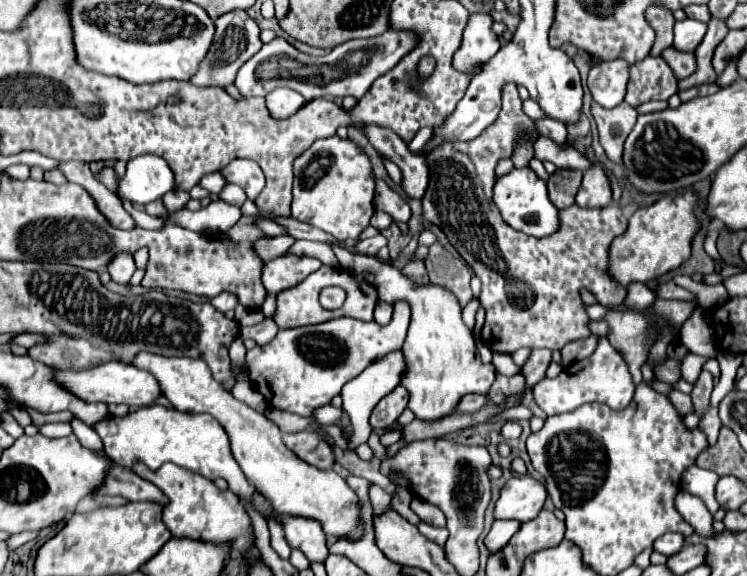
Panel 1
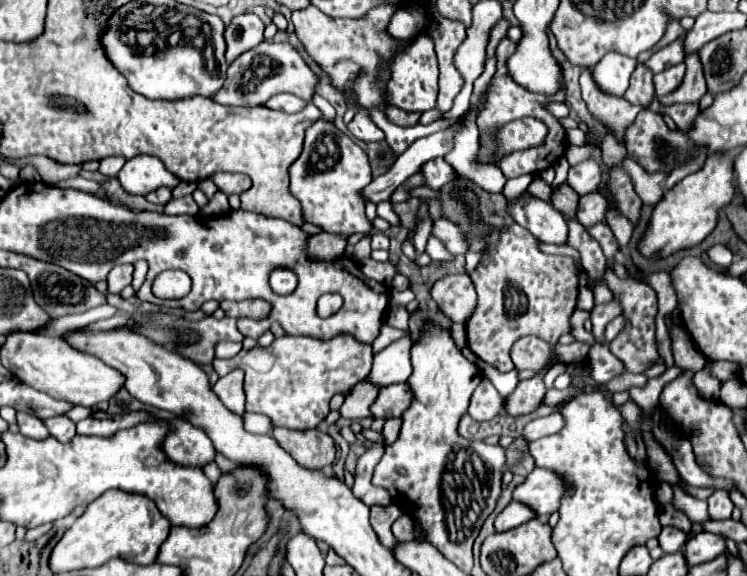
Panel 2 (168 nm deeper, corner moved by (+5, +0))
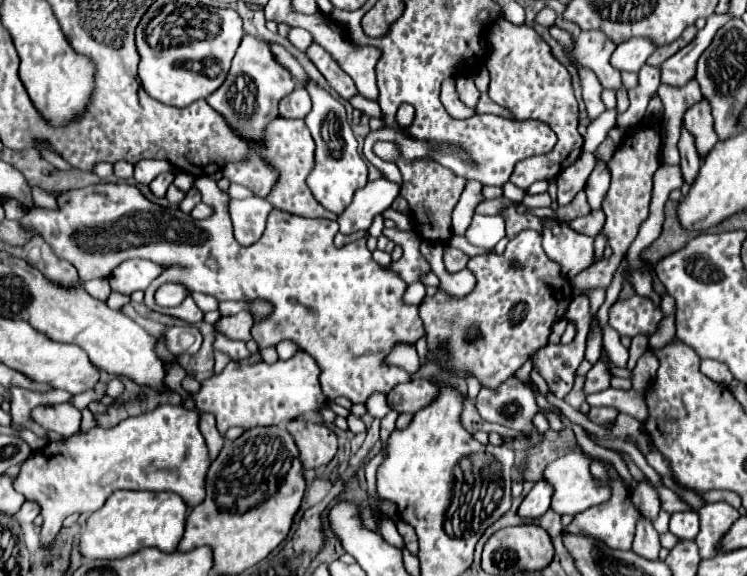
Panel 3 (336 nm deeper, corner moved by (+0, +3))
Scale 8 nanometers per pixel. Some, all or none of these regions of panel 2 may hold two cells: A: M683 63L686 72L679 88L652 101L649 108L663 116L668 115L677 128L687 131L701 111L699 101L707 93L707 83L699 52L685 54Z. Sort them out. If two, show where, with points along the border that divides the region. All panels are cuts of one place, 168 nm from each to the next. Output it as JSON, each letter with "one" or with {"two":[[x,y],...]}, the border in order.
{"A":{"two":[[658,99],[661,105],[676,102],[698,102]]}}

